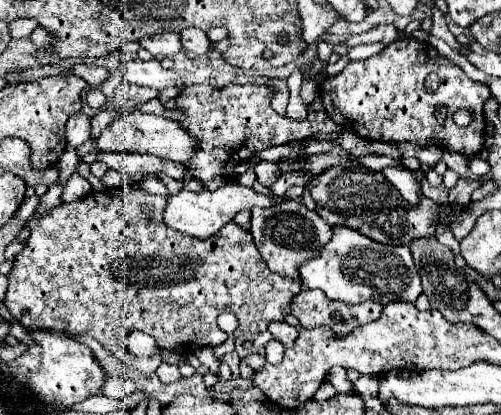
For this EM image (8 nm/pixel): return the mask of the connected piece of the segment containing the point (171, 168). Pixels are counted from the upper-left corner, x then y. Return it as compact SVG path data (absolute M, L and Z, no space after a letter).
M100 152L98 162L104 162L108 168L118 170L120 174L154 174L164 172L176 180L183 180L184 168L172 160L162 160L158 156L136 156L136 154L114 154L114 152Z

